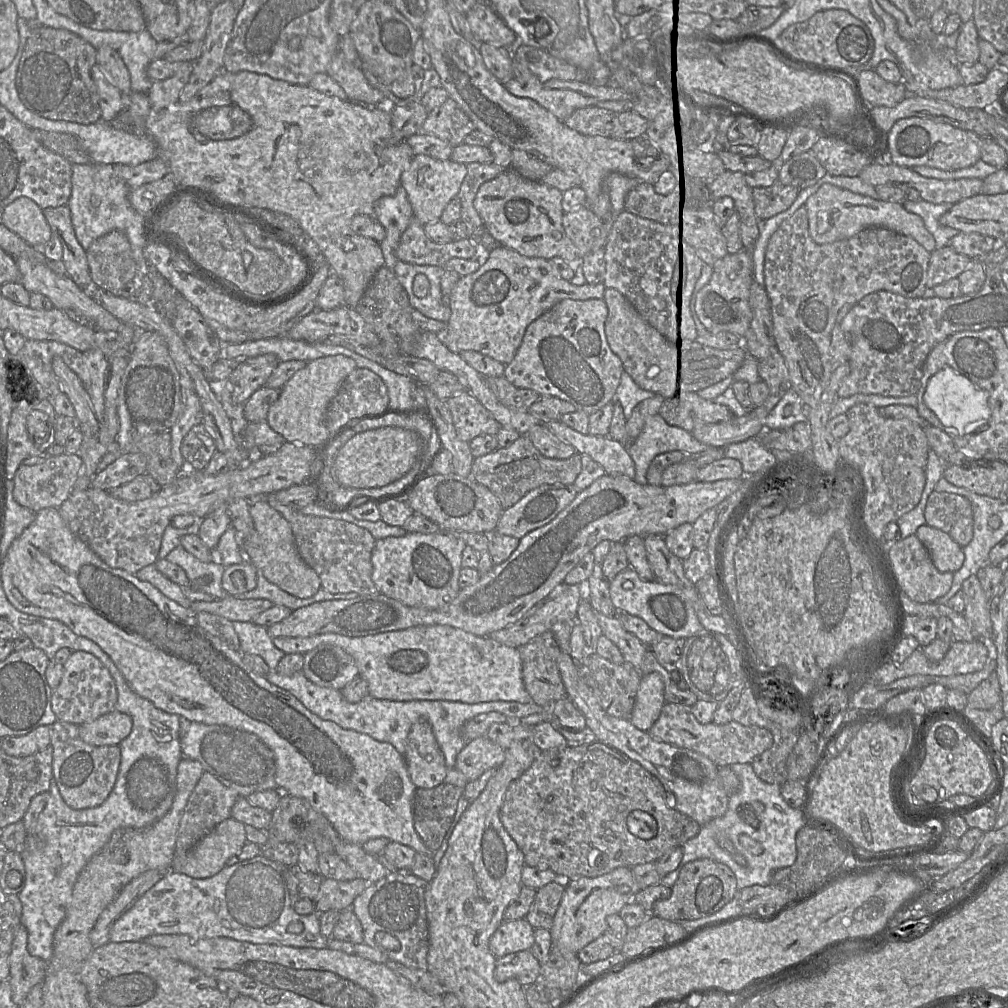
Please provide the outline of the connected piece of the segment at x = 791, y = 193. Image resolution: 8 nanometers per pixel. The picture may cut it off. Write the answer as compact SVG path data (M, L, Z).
M779 180L769 187L753 188L756 217L765 220L787 210L796 200L799 191Z

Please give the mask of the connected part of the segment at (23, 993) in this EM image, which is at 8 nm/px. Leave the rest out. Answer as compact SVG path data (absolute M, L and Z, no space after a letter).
M20 924L15 932L9 960L9 981L12 1000L22 1005L31 989L45 979L49 963L38 957L31 956L27 951L27 930Z

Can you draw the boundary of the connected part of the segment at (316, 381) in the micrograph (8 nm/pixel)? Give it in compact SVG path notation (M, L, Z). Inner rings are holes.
M343 355L326 356L308 362L306 366L296 372L281 389L278 399L272 404L268 411L265 422L287 442L301 443L313 448L321 445L332 436L329 434L325 424L327 408L338 393L342 383L356 368L358 368L358 366L355 361Z

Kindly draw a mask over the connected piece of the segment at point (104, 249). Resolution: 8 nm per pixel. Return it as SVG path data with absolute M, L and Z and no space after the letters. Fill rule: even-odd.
M113 230L95 241L86 250L93 284L114 295L134 279L137 264L126 234Z

